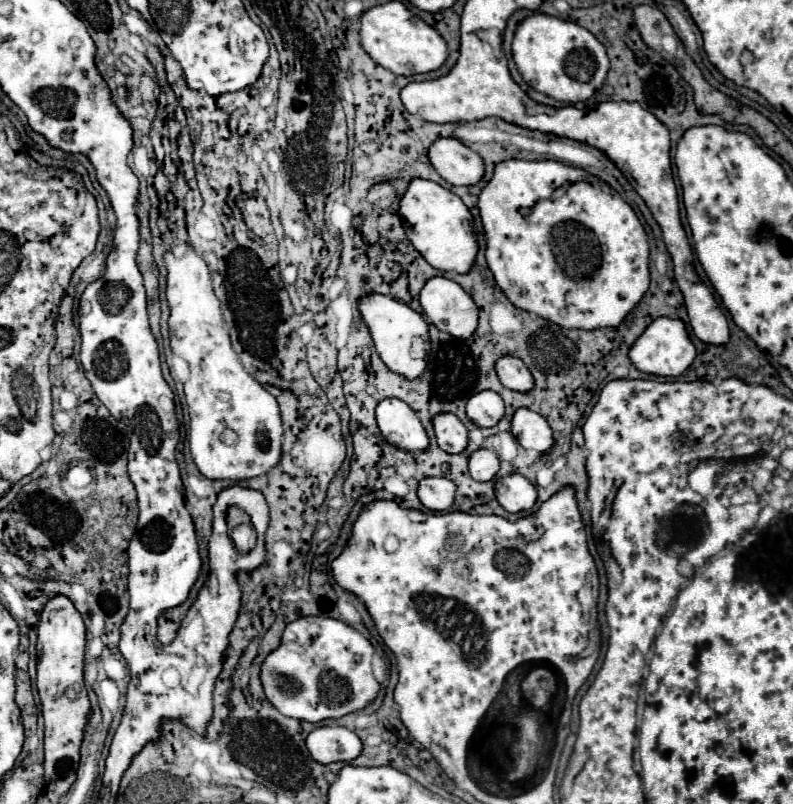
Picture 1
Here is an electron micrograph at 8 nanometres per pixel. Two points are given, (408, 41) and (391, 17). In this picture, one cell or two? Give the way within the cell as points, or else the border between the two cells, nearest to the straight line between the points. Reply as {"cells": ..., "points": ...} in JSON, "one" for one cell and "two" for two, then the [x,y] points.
{"cells":"one","points":[[402,29]]}

